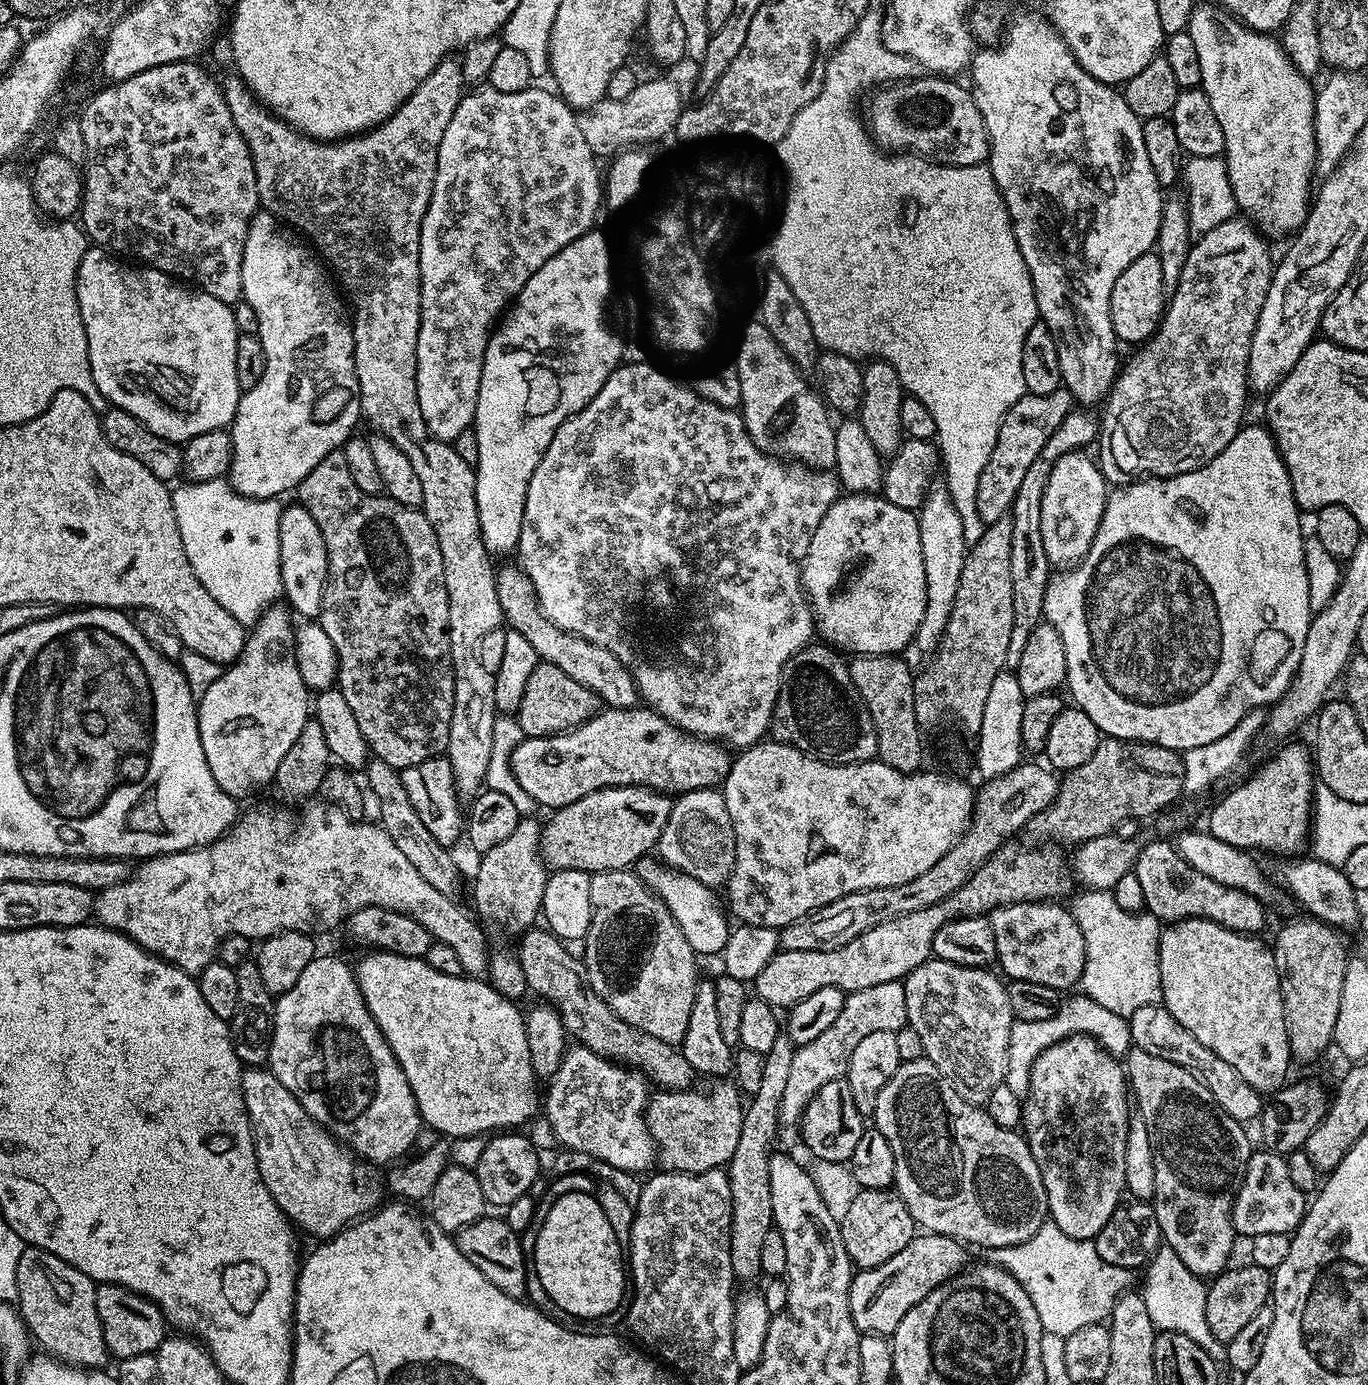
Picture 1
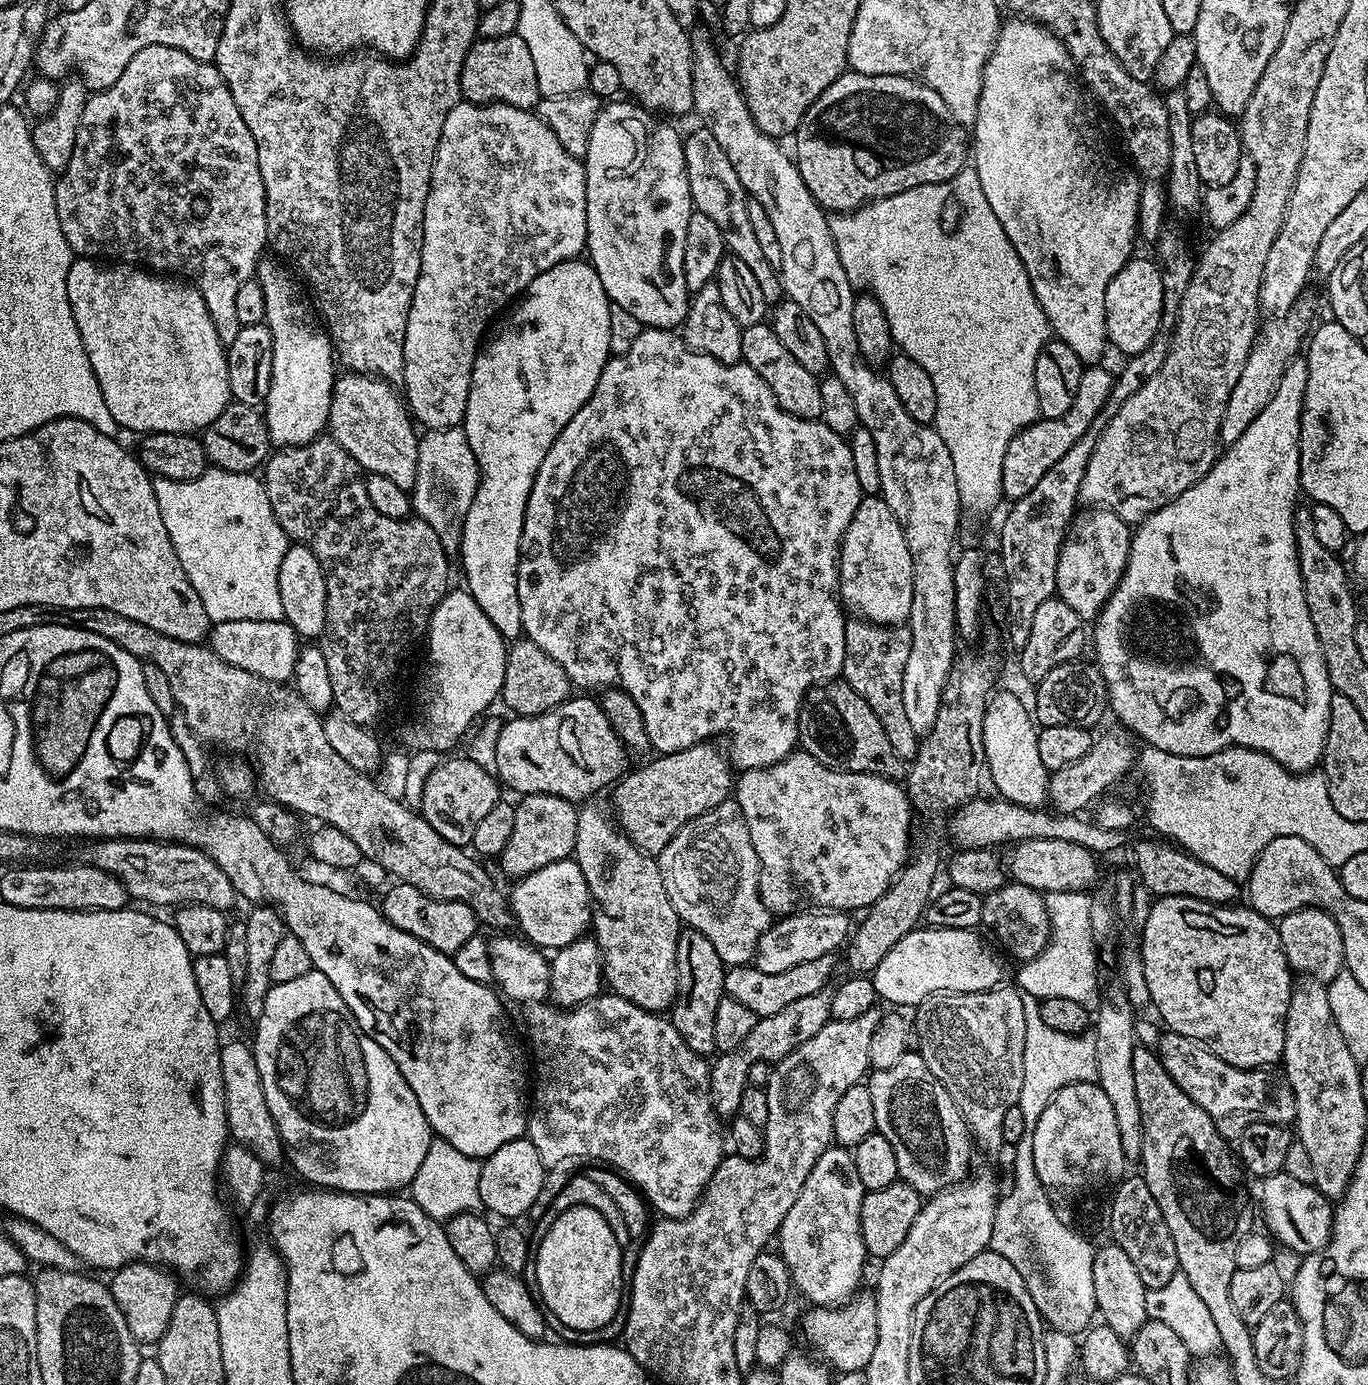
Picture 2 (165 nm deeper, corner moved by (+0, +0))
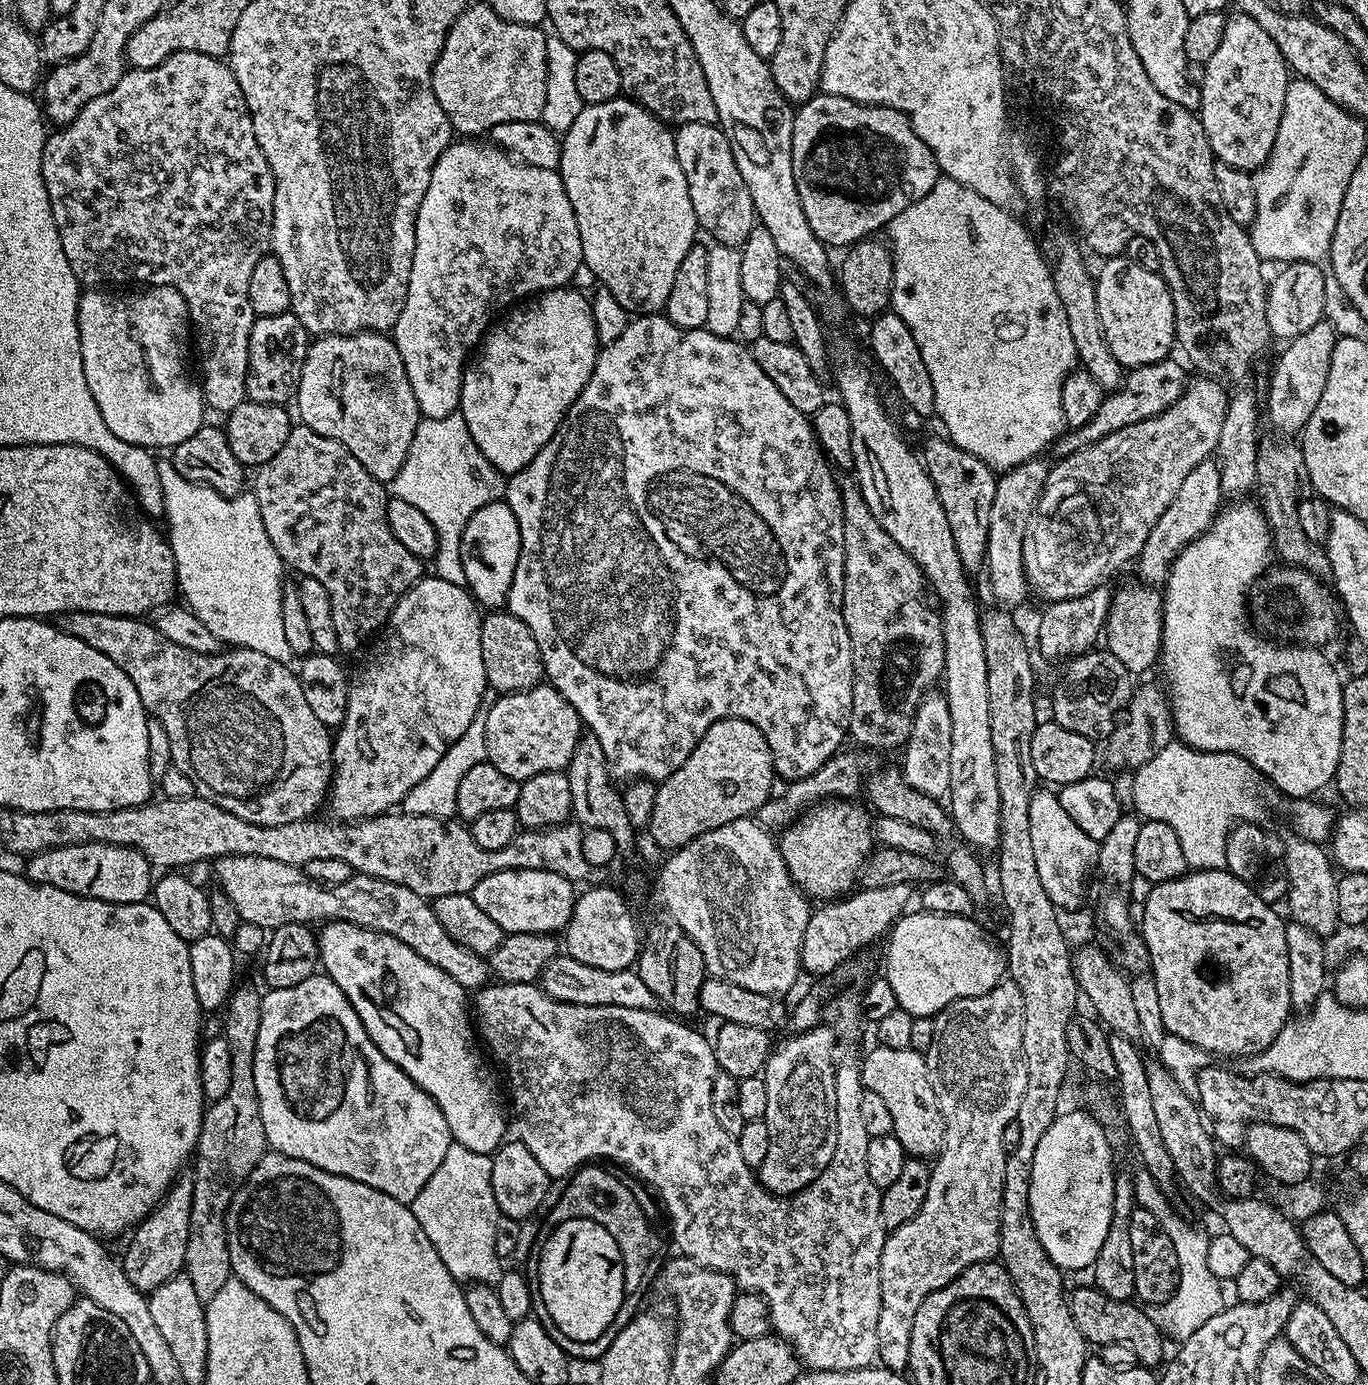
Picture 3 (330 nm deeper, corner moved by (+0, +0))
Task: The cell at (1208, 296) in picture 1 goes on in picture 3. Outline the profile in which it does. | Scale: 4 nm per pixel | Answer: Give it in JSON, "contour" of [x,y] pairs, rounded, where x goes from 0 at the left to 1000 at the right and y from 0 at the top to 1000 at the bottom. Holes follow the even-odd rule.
{"contour":[[[880,271],[876,272],[875,274],[869,274],[865,284],[861,287],[861,290],[856,292],[849,299],[846,299],[844,302],[838,302],[835,305],[829,305],[829,308],[823,308],[820,310],[800,319],[790,326],[785,326],[782,329],[777,330],[774,333],[776,335],[771,336],[770,334],[766,342],[765,349],[763,350],[763,355],[761,357],[758,367],[755,370],[754,376],[752,377],[751,398],[749,400],[749,412],[751,415],[751,419],[753,421],[754,427],[755,428],[757,427],[760,430],[764,430],[764,434],[766,435],[788,432],[797,426],[805,424],[809,419],[807,418],[812,413],[817,412],[821,407],[825,407],[827,404],[828,406],[833,402],[841,383],[844,383],[846,374],[849,374],[849,371],[852,371],[852,365],[855,365],[855,362],[858,362],[858,357],[861,357],[861,353],[864,352],[867,342],[870,342],[870,339],[873,339],[873,336],[876,336],[876,334],[884,331],[888,327],[889,320],[892,318],[893,313],[893,305],[898,298],[898,288],[898,284],[897,282],[895,284],[895,280],[890,275],[882,274]]]}

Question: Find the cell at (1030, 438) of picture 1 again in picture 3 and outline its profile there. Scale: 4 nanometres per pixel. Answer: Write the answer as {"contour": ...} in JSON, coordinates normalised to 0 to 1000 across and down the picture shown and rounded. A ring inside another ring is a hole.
{"contour":[[[855,258],[847,260],[846,263],[838,263],[834,266],[827,266],[821,272],[819,279],[808,285],[803,296],[800,296],[800,302],[797,302],[797,305],[794,305],[794,308],[779,311],[776,314],[770,321],[771,326],[775,326],[776,330],[782,329],[823,308],[829,308],[829,305],[835,305],[838,302],[844,302],[846,299],[849,299],[856,292],[861,290],[861,287],[865,284],[867,279],[866,264],[863,263],[859,258]]]}

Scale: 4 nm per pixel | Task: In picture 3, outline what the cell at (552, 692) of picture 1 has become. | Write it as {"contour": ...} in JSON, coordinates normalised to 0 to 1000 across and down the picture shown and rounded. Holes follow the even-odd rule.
{"contour":[[[360,440],[352,447],[352,452],[352,481],[355,481],[355,490],[360,500],[384,500],[391,497],[398,490],[396,472],[390,458],[374,442]]]}

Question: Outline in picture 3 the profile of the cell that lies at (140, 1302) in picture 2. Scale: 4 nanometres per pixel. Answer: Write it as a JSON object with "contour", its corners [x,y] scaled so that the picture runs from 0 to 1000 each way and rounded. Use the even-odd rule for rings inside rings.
{"contour":[[[129,848],[123,861],[117,866],[113,874],[99,884],[96,893],[94,895],[94,902],[89,906],[92,923],[98,926],[101,932],[110,934],[124,923],[135,918],[136,911],[136,897],[139,894],[139,871],[142,856],[140,848]]]}

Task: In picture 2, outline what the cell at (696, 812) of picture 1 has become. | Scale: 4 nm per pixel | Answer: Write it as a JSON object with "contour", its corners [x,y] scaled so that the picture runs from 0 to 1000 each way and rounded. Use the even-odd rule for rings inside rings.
{"contour":[[[537,577],[529,578],[525,582],[510,588],[510,591],[501,594],[501,596],[499,596],[499,599],[490,605],[487,614],[481,616],[481,623],[484,637],[487,637],[487,645],[490,645],[490,651],[498,665],[519,677],[522,686],[525,686],[525,692],[528,692],[530,697],[549,697],[554,680],[565,666],[566,661],[556,648],[554,617],[551,617],[548,596],[545,596],[545,591],[542,591],[542,585],[538,581]]]}

